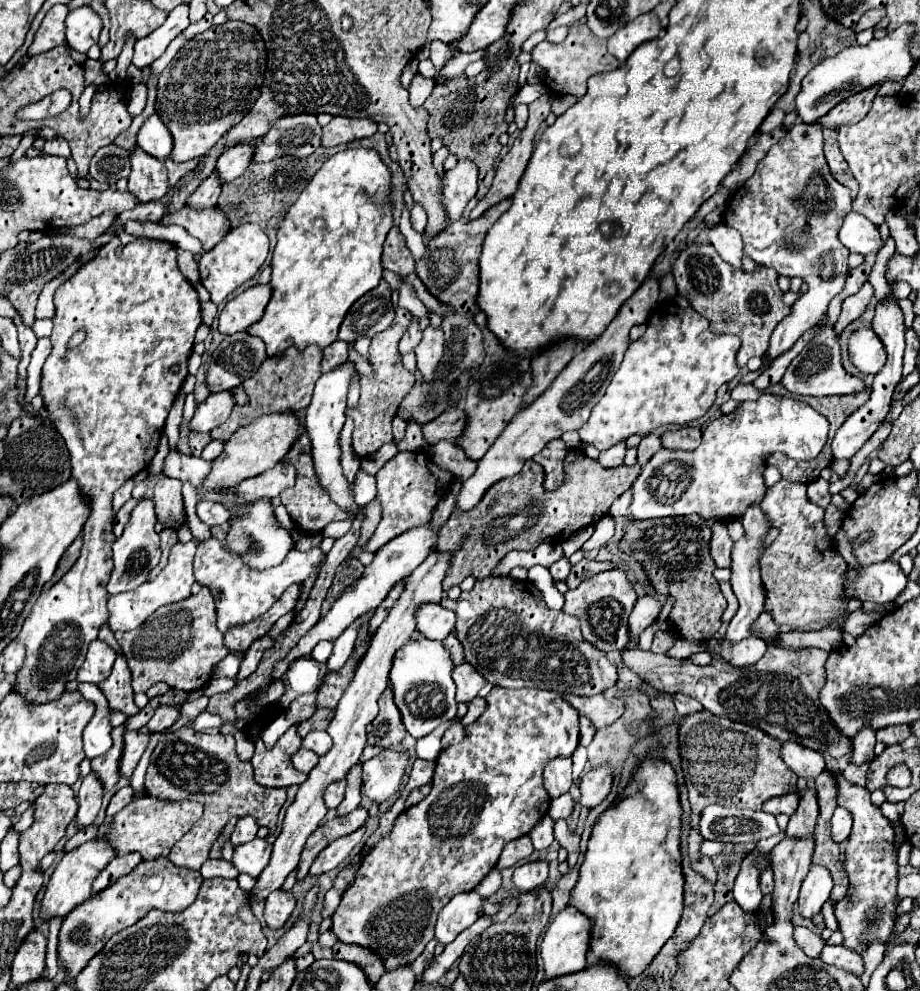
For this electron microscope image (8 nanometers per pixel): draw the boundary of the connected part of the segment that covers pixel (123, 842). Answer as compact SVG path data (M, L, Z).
M144 795L142 799L132 801L128 807L120 811L110 823L108 839L116 849L116 855L138 851L142 859L154 859L158 855L168 855L174 843L200 819L204 807L196 801L178 801L178 803L164 803L162 799Z

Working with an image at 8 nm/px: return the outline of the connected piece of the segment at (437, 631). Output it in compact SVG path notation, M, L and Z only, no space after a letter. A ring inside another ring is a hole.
M426 603L416 607L416 625L418 631L428 639L442 641L448 633L454 631L456 615L450 609L444 609L440 603Z

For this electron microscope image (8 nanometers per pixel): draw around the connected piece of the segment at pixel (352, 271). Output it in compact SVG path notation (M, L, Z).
M358 147L358 149L344 149L332 157L328 157L324 161L324 165L318 169L318 173L312 177L312 181L306 185L306 189L300 193L300 197L296 199L296 203L288 209L288 213L284 215L282 223L280 223L280 229L278 229L278 243L276 243L276 249L272 253L272 279L270 279L270 285L272 285L272 299L270 303L266 305L266 311L262 315L262 319L258 323L254 323L252 327L248 327L248 333L250 335L256 335L260 337L264 343L266 343L266 353L272 357L272 355L280 355L284 353L290 345L296 345L298 349L306 349L308 345L318 345L320 349L328 347L330 343L336 341L336 335L338 335L338 327L346 315L346 311L352 307L352 303L356 299L360 299L364 293L368 293L370 289L378 287L382 275L384 275L384 267L382 267L382 247L384 247L384 241L386 241L386 235L388 231L394 227L394 217L392 217L392 211L394 211L394 205L390 201L390 187L392 187L392 171L390 167L382 161L380 153L376 149L364 149L364 147Z

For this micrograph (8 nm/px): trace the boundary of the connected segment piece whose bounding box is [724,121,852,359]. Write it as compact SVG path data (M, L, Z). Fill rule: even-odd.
M802 121L788 129L780 143L770 147L754 175L728 203L724 223L742 235L744 255L756 265L772 267L778 275L800 277L808 285L808 291L792 305L790 313L774 329L768 347L770 359L788 351L806 329L820 323L834 295L844 289L850 273L850 251L840 243L838 231L850 211L850 191L834 179L822 153L822 127L818 123L804 125ZM814 175L820 175L818 191L816 195L806 197L806 185Z

